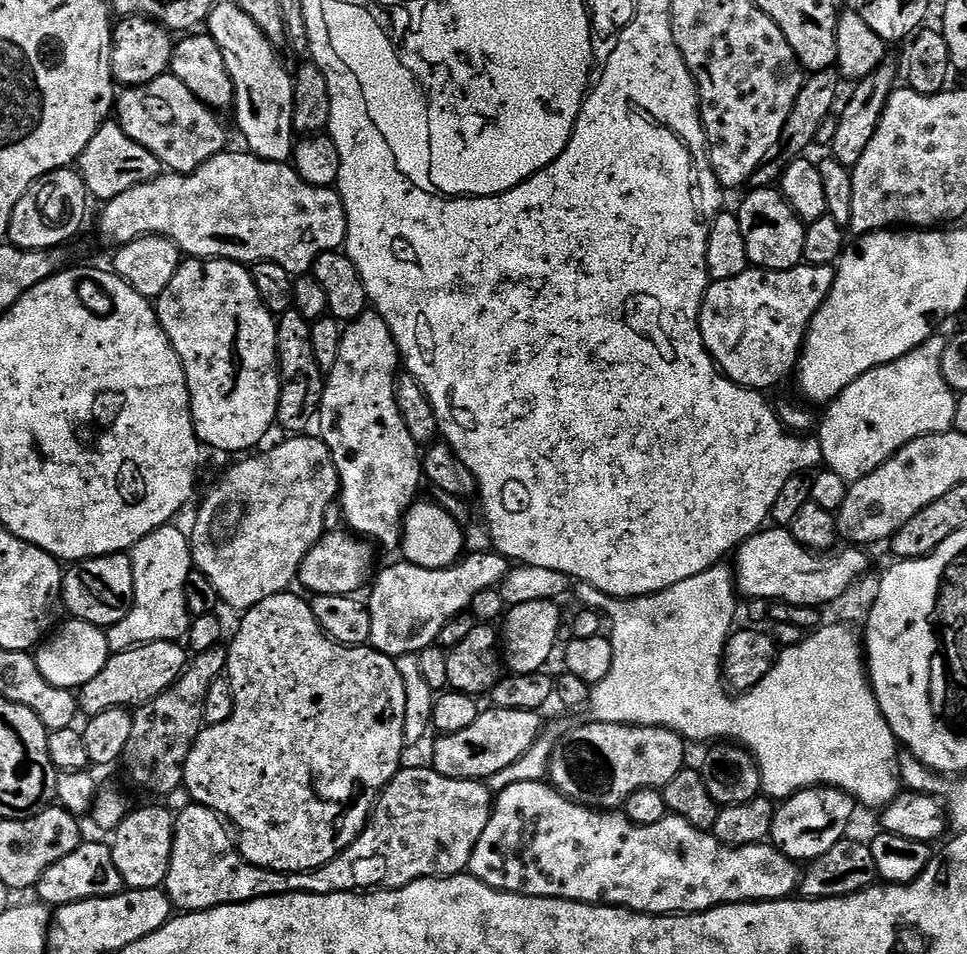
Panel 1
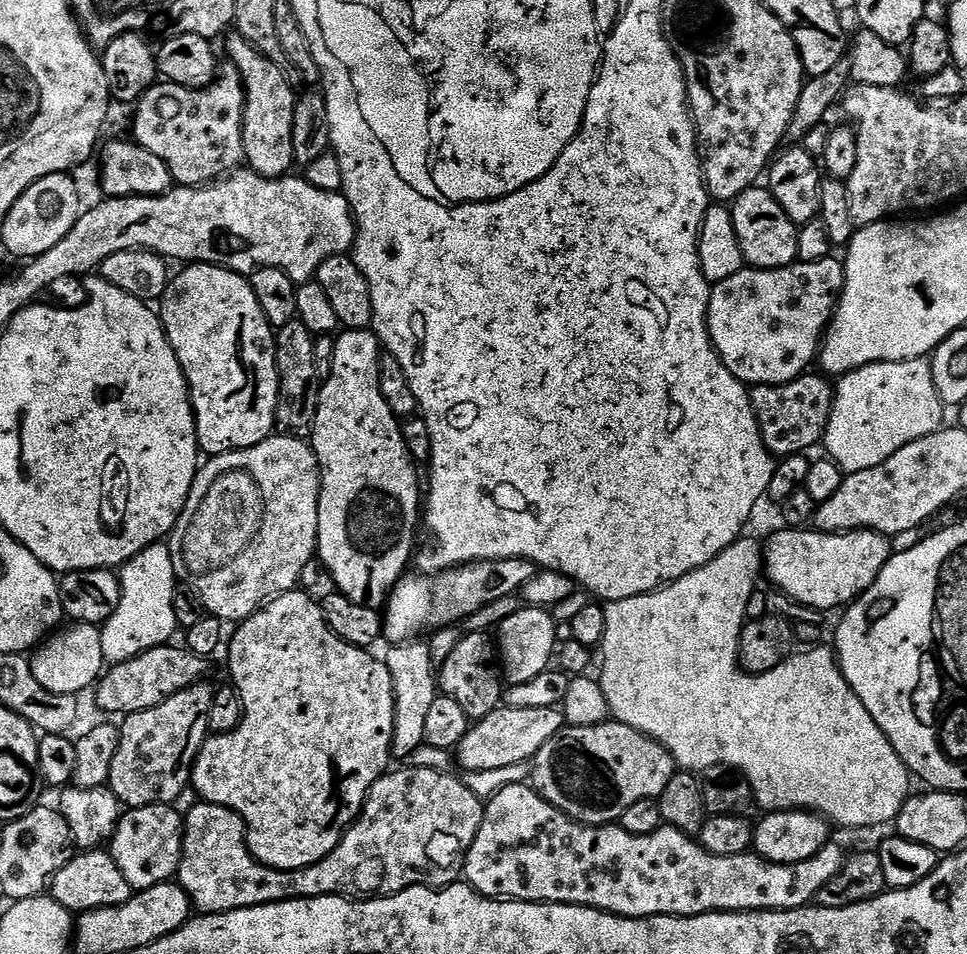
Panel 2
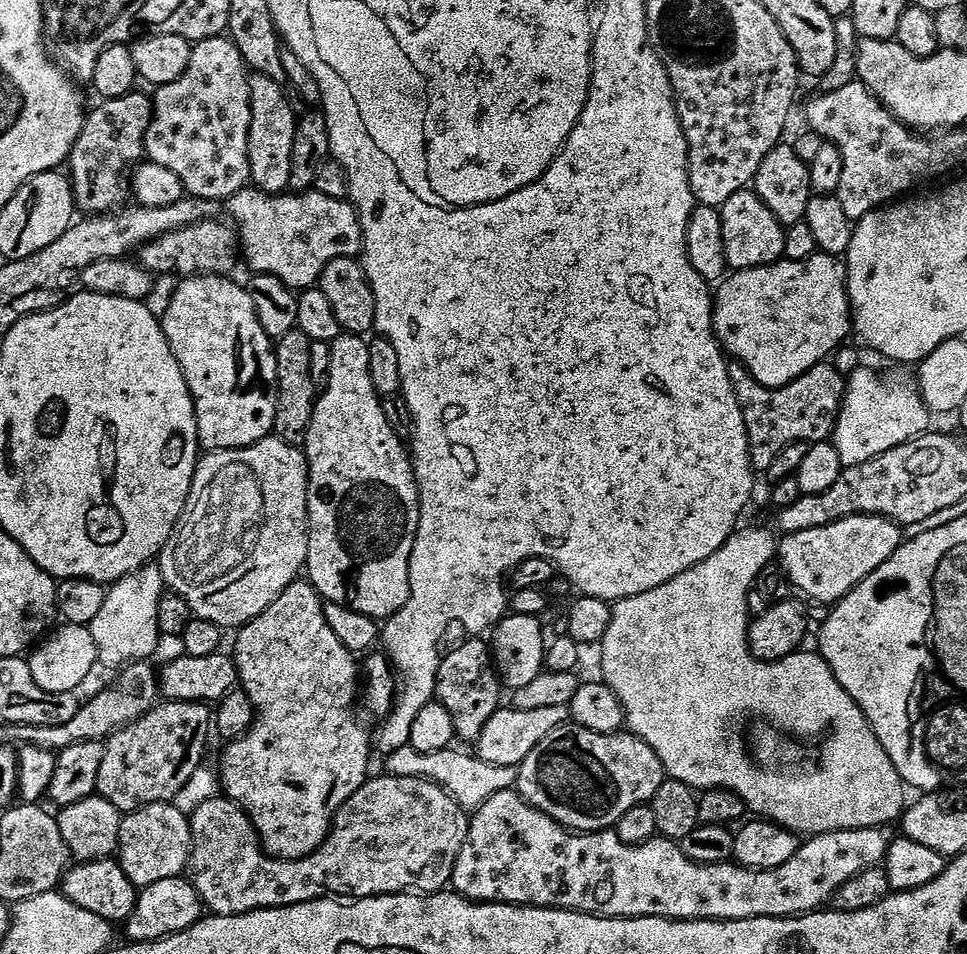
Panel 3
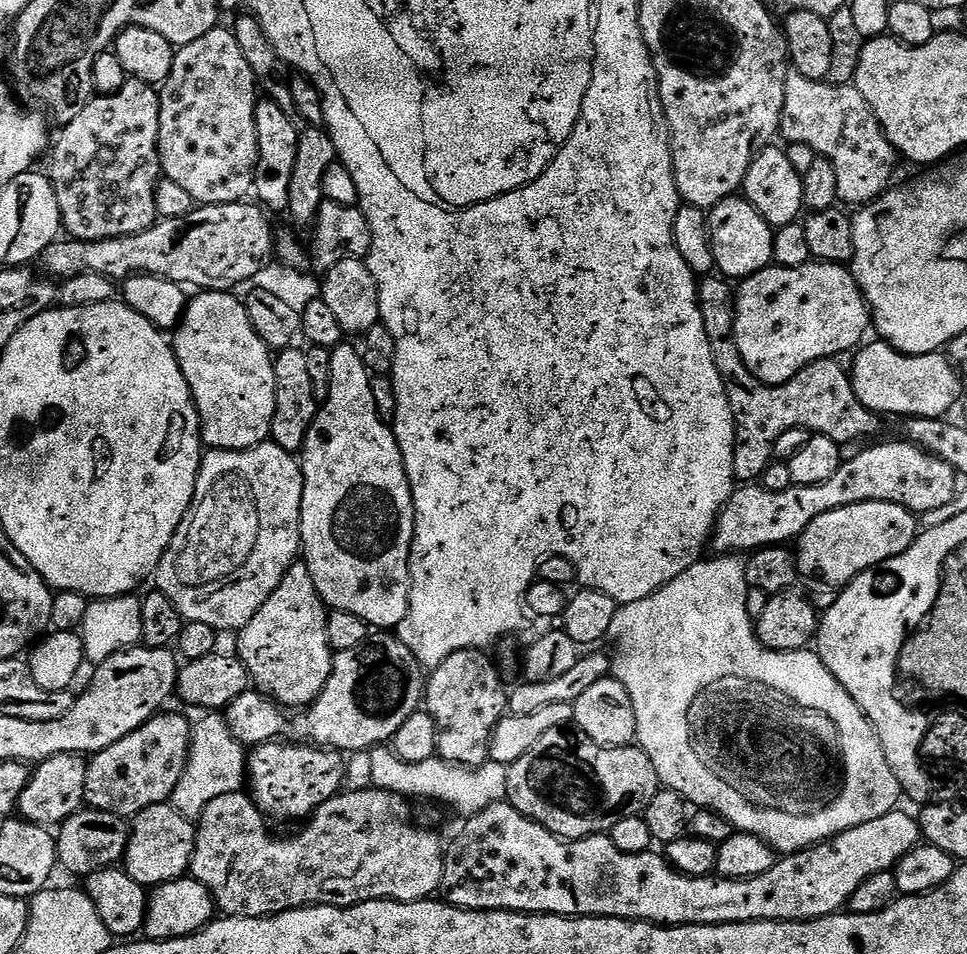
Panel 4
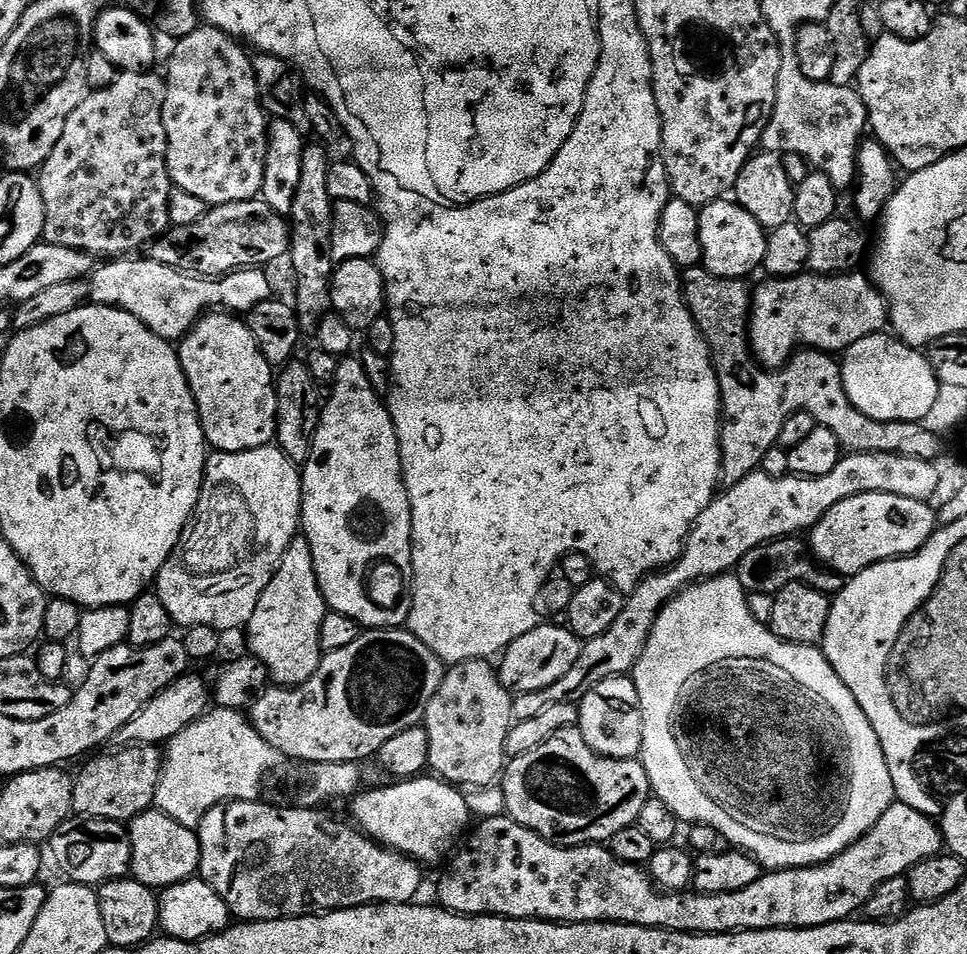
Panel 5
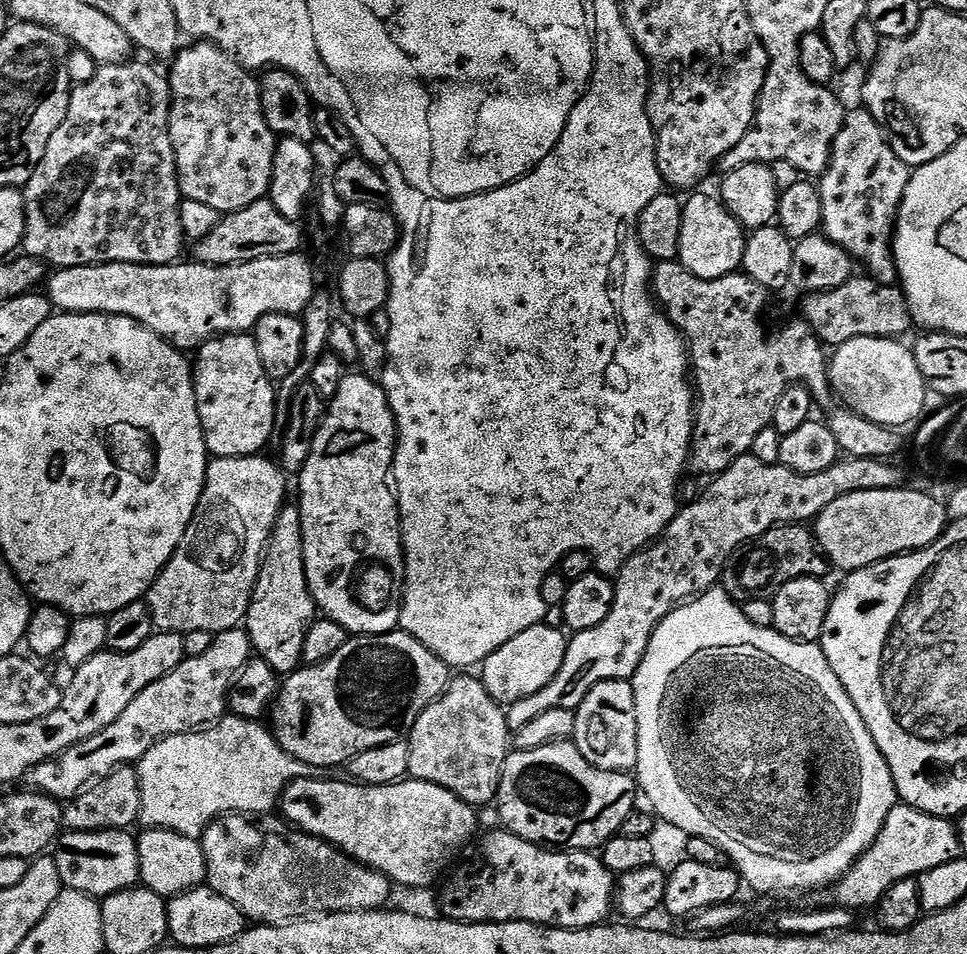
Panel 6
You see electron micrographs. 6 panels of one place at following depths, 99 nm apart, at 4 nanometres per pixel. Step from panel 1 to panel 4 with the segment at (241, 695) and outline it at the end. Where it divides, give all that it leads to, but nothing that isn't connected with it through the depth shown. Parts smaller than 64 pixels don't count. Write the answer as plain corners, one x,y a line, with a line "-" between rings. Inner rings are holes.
297,562
290,566
282,582
278,582
278,590
274,590
274,594
266,598
262,610
258,610
254,618
250,618
246,627
239,629
237,636
240,637
236,640
234,652
247,666
251,683
285,709
303,710
309,704
316,703
320,691
328,685
334,655
326,634
328,613
324,599
314,586
314,578
310,578
310,570
304,563
-
299,742
259,744
246,760
246,780
254,793
256,805
269,821
300,820
311,817
318,806
344,788
346,760
335,750
309,746

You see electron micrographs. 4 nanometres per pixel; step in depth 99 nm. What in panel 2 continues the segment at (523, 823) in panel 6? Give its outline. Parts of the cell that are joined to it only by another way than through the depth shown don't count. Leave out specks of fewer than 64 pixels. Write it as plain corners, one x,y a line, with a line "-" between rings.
605,722
598,726
560,729
530,761
530,784
543,800
580,824
615,824
634,802
655,800
666,790
666,782
676,775
678,765
668,751
646,734
625,724

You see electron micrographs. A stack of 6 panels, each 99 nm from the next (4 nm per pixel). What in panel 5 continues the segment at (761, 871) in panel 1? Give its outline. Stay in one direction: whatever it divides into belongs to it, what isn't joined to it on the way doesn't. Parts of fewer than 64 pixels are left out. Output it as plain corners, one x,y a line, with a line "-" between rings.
897,802
886,810
886,814
882,814
882,818
878,818
878,822
874,822
866,835
842,850
842,854
821,864
809,868
765,871
758,882
746,886
746,890
734,890
730,894
706,894
695,890
662,892
641,865
623,864
614,858
607,847
581,844
579,848
561,848
534,834
534,830
514,822
507,814
480,820
477,825
476,829
473,827
467,833
466,839
443,865
444,873
438,876
439,907
447,908
449,912
459,912
461,916
505,916
507,920
538,919
553,924
611,922
693,934
756,932
760,928
813,928
855,917
863,909
866,898
870,898
870,894
882,886
882,882
907,874
918,862
941,855
944,848
944,836
933,817
914,810
914,806

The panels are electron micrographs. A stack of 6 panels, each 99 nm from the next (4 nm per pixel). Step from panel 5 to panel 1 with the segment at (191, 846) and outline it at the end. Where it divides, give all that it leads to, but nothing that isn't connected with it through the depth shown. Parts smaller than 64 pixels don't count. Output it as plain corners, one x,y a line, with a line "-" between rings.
133,807
111,833
110,847
114,866
118,866
118,874
122,874
125,889
159,888
163,885
170,868
170,850
174,846
175,825
173,813
169,812
167,807

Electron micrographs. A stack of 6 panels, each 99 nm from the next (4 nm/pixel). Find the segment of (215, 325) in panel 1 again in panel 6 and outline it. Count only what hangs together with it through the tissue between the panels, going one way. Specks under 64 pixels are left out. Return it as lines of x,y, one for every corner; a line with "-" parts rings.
251,335
217,336
198,349
192,381
204,441
213,457
254,456
269,447
276,426
276,388
258,358

